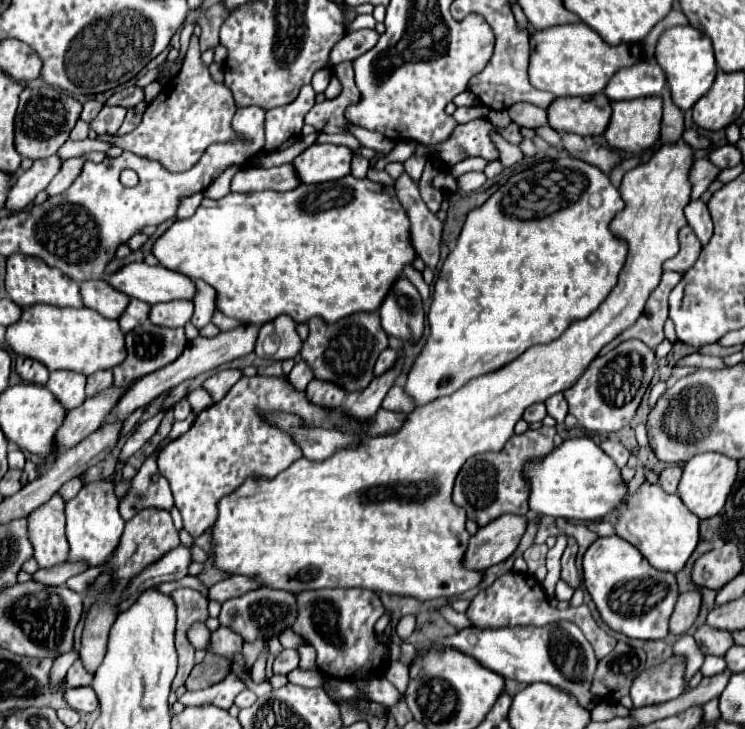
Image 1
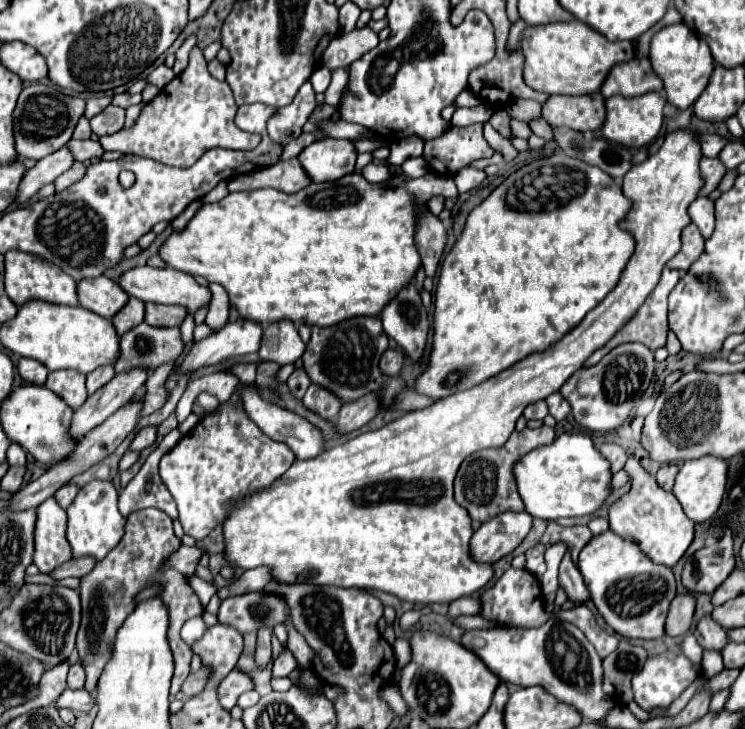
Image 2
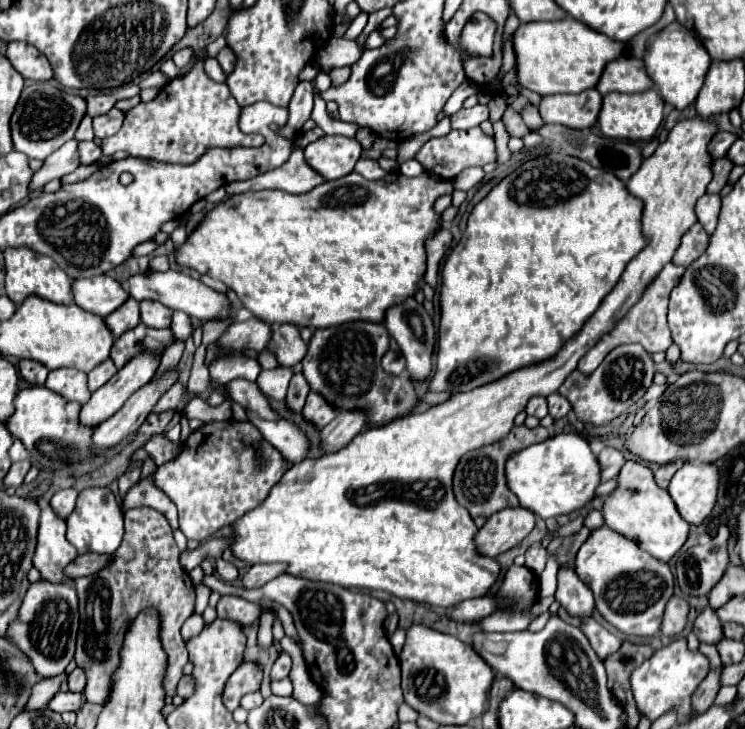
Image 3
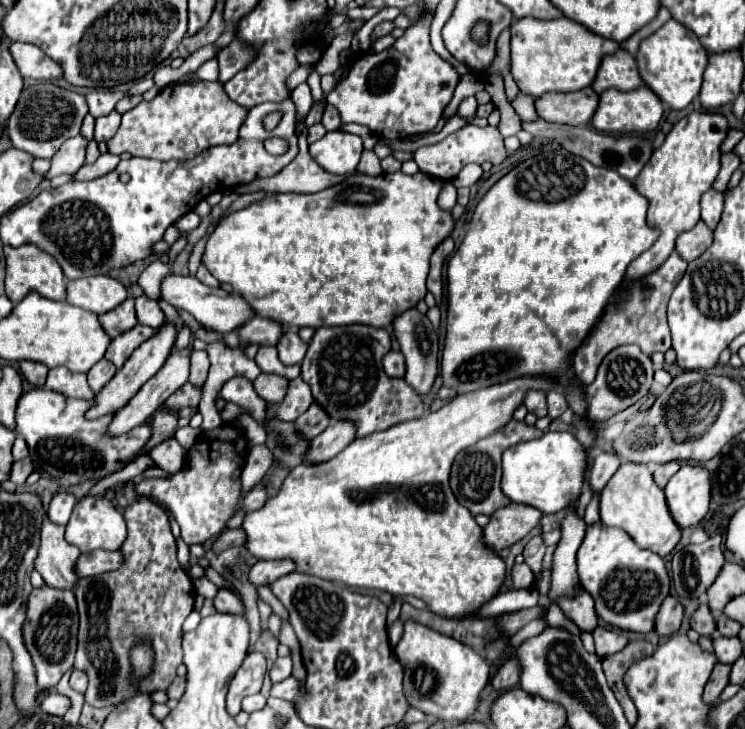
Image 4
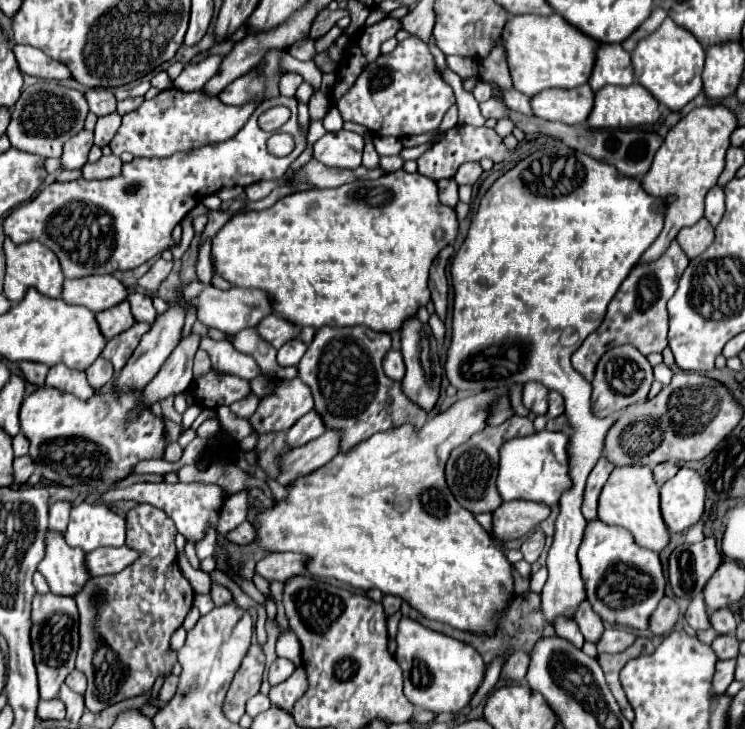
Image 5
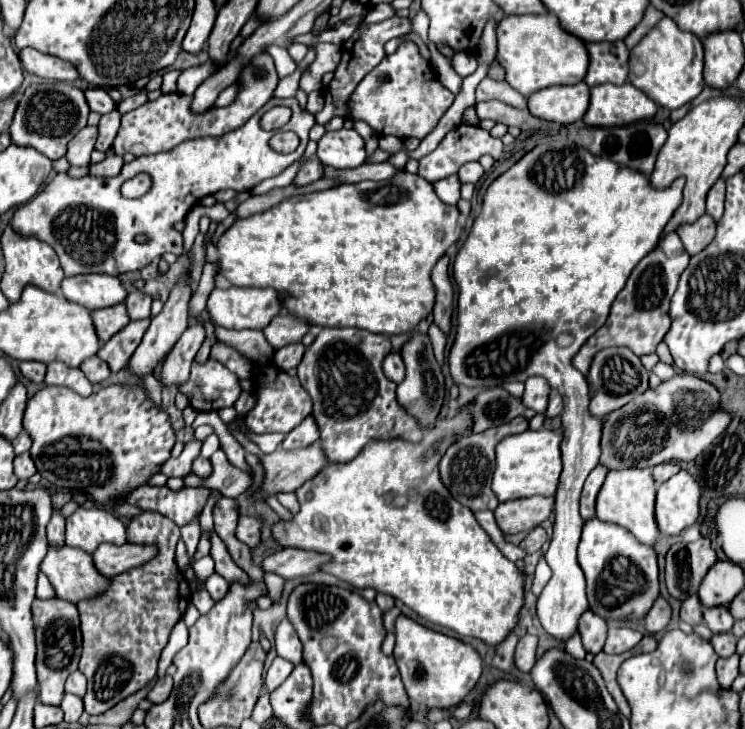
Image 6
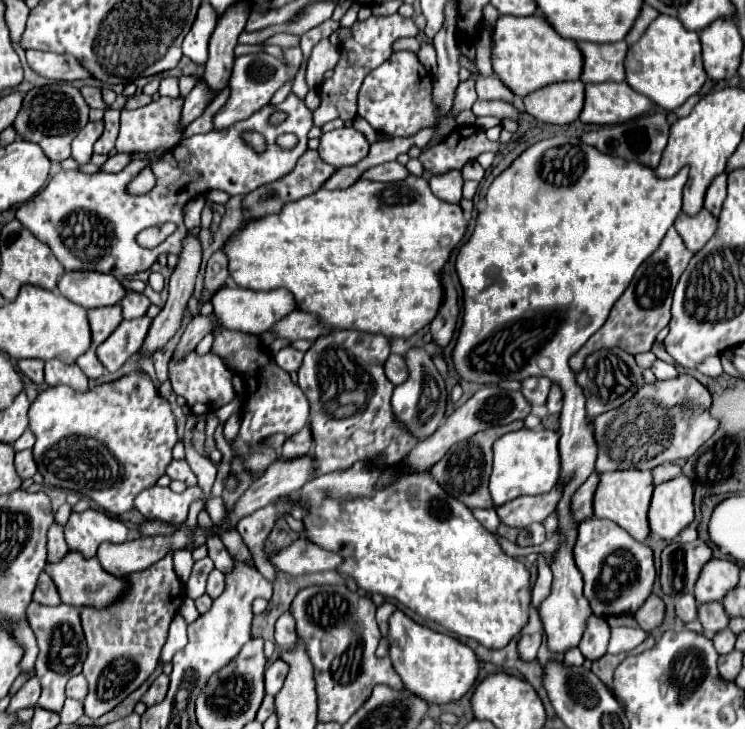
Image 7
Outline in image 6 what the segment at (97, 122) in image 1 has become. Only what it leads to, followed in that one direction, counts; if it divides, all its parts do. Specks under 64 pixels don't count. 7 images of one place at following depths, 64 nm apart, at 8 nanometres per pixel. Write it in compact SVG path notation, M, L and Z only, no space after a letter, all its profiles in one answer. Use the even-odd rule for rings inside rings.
M114 110L110 114L104 114L98 122L98 140L96 140L96 148L100 152L106 152L112 146L112 140L116 136L120 128L120 112Z

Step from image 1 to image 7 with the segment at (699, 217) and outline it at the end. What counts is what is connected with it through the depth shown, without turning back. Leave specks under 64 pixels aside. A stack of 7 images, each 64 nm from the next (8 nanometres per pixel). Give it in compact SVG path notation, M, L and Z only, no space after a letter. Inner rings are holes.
M720 174L720 176L714 178L714 182L710 184L710 188L706 190L704 208L706 208L710 214L720 216L724 198L726 198L726 174Z

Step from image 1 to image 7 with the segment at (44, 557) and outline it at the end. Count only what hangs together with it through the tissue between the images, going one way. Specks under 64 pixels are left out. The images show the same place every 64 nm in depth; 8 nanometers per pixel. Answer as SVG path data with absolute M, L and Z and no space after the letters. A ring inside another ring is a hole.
M68 552L64 556L64 560L60 560L56 564L46 564L44 572L54 580L62 602L72 604L72 606L104 608L106 604L114 602L116 596L120 596L120 592L124 588L124 580L122 578L116 578L116 576L104 572L96 558L88 558L86 560L84 556L80 556L80 552Z

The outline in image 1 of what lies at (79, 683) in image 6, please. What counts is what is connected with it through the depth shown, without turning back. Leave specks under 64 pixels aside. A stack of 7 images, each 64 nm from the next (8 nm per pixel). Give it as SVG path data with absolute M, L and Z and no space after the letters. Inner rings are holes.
M76 660L76 662L72 664L72 668L68 670L68 674L66 674L66 682L68 682L70 688L88 686L88 684L92 682L92 676L94 676L94 674L88 672L80 660Z

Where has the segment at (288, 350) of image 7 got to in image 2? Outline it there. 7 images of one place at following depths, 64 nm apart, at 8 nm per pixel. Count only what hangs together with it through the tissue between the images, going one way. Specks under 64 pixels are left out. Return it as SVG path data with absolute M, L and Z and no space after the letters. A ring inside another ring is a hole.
M278 320L264 330L264 340L262 340L258 356L260 356L260 360L272 360L278 364L288 364L288 362L296 362L302 356L304 348L306 348L306 344L300 340L298 330L292 324L292 320ZM270 336L278 338L276 350L268 348L268 344L266 344L266 340Z

